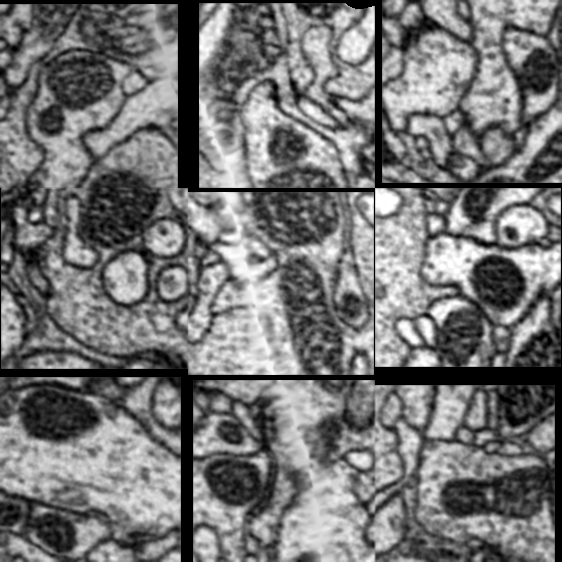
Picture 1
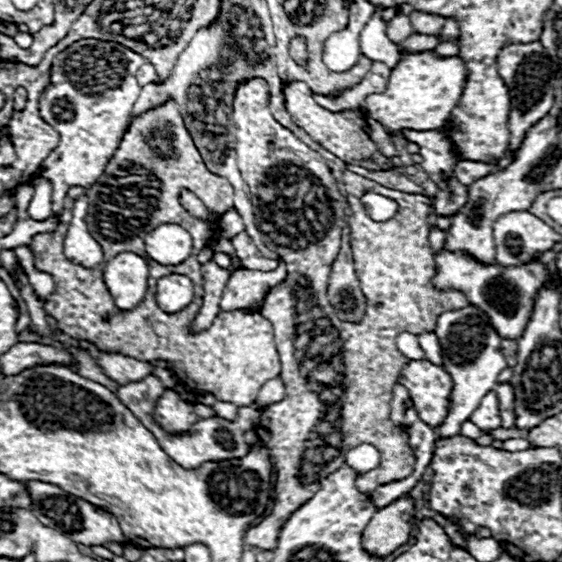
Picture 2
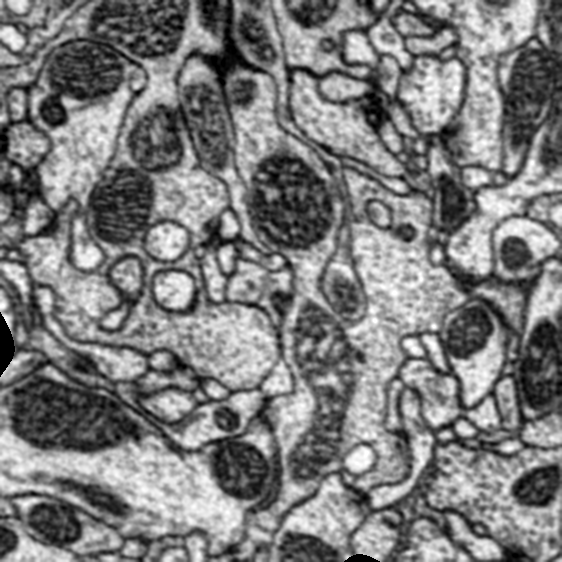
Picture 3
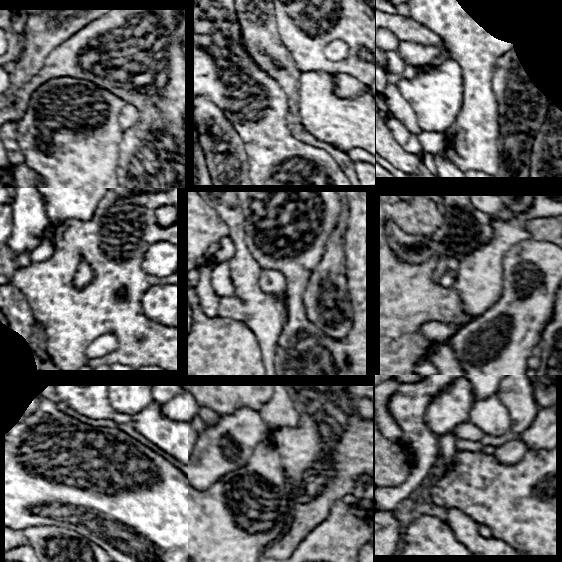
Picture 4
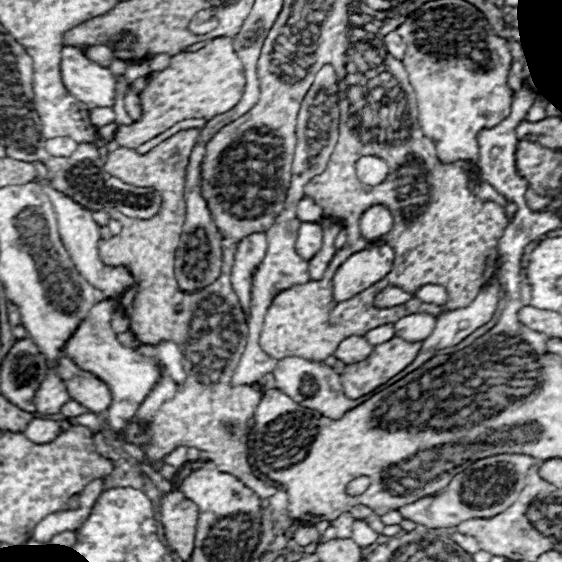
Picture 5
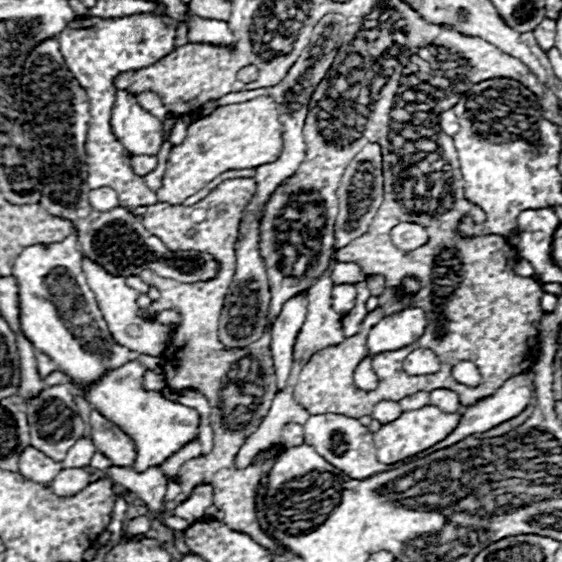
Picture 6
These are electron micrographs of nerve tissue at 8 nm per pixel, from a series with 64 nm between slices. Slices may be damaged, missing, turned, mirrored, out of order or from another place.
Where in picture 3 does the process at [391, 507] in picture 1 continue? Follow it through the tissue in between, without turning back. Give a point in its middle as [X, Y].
[372, 543]

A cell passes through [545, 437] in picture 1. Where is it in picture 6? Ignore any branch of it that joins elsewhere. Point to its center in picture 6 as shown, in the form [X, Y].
[34, 467]

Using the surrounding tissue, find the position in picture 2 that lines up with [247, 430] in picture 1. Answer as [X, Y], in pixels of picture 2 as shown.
[240, 436]

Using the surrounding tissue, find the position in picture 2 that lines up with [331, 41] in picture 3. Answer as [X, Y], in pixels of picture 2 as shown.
[322, 46]

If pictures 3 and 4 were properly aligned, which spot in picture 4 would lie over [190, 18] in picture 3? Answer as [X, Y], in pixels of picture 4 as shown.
[177, 49]

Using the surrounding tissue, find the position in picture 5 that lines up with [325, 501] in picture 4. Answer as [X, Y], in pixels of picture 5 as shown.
[225, 452]

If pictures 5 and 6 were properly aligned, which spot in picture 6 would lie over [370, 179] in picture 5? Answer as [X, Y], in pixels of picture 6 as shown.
[406, 244]

